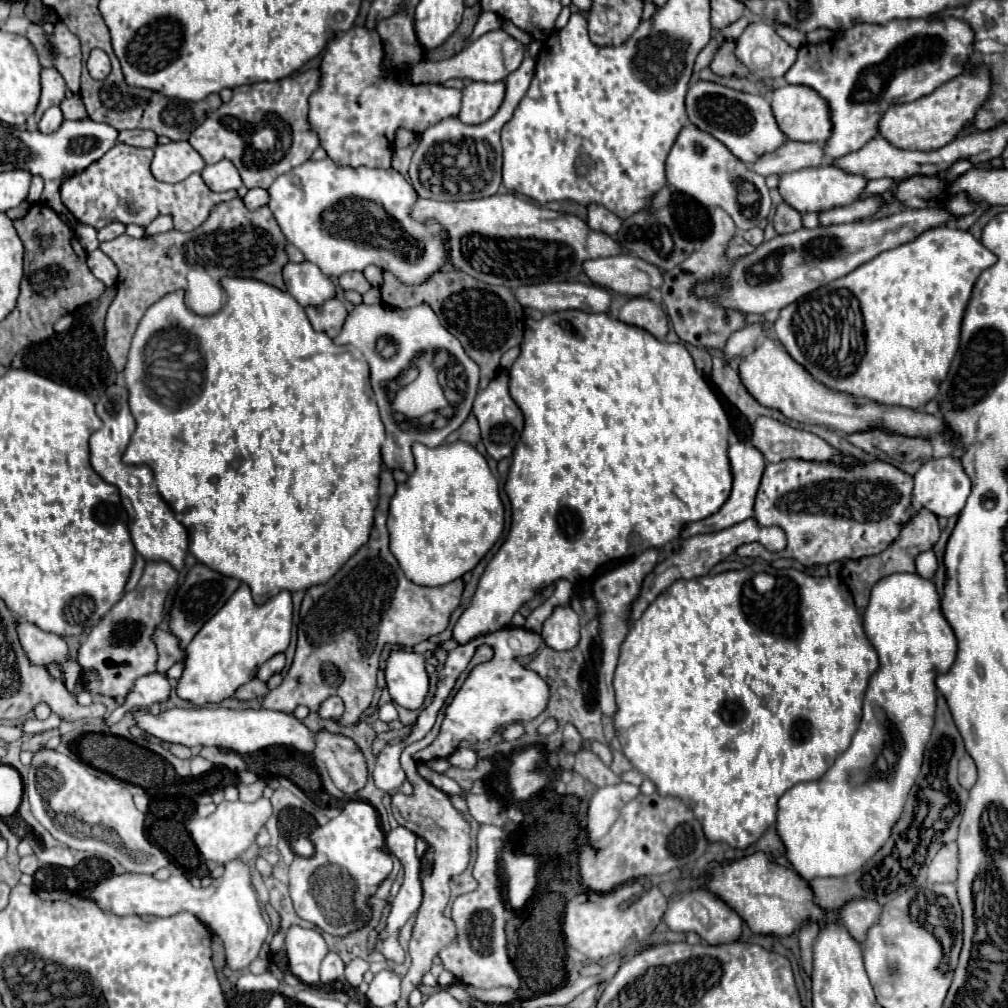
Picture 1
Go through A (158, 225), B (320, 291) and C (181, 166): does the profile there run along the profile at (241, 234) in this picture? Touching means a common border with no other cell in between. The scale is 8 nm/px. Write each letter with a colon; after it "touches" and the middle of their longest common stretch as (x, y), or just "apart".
A: touches (159, 232)
B: touches (282, 275)
C: apart

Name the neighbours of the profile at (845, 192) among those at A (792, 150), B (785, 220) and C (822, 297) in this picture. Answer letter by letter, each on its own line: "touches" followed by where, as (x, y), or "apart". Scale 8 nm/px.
A: touches (802, 168)
B: touches (792, 206)
C: apart

